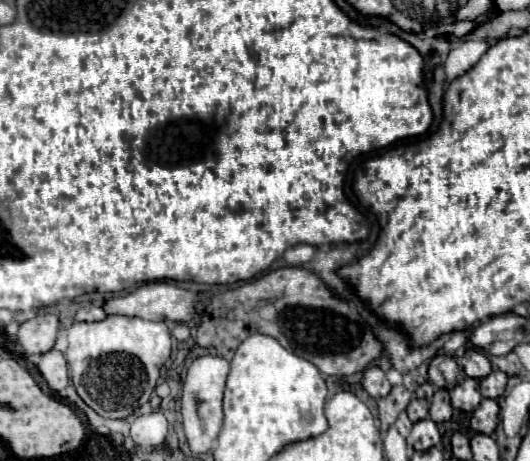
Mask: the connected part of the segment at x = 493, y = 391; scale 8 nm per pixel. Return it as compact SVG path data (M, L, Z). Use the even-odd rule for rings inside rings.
M493 371L491 375L487 375L485 379L479 381L481 385L481 395L487 399L497 399L503 395L505 385L507 385L507 375L501 371Z

